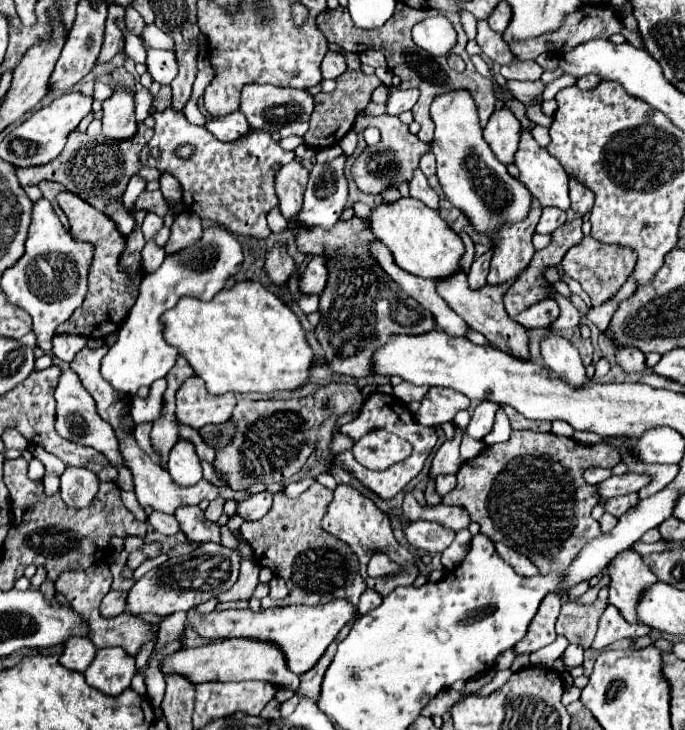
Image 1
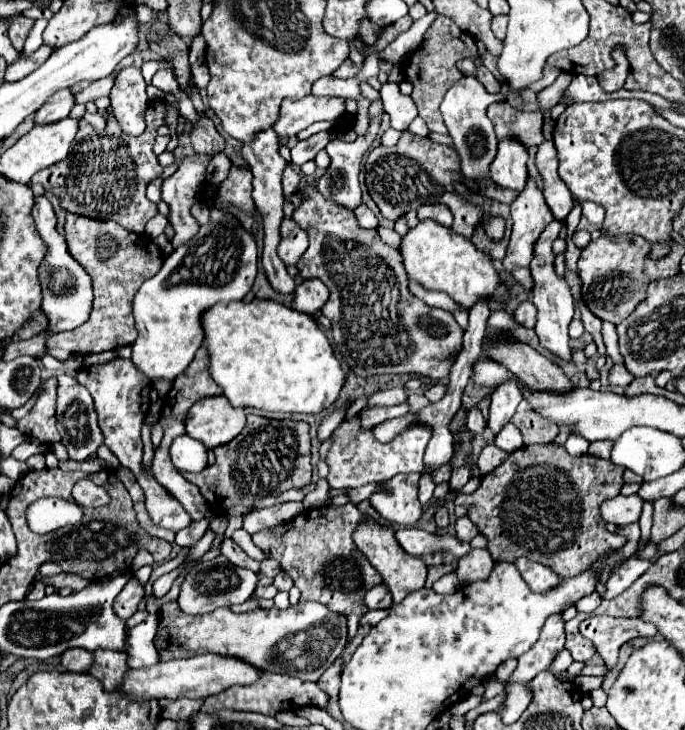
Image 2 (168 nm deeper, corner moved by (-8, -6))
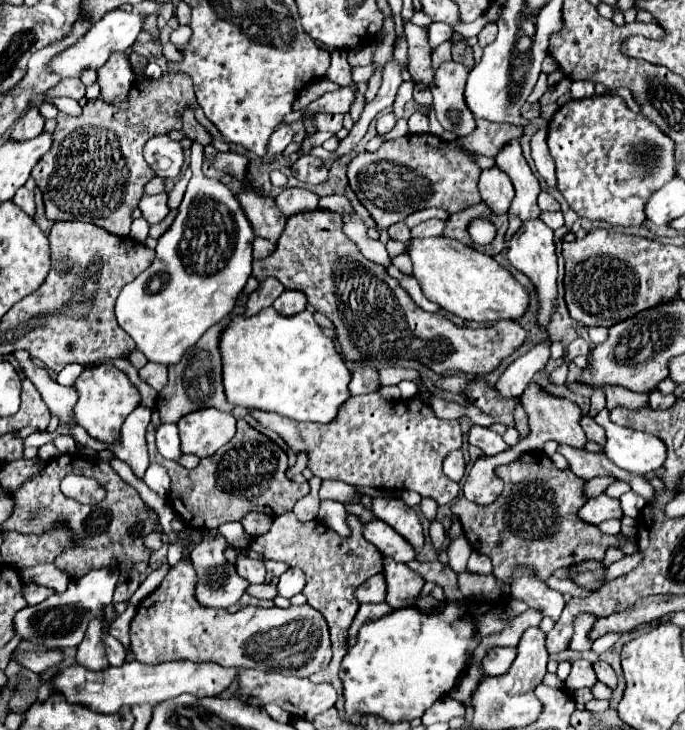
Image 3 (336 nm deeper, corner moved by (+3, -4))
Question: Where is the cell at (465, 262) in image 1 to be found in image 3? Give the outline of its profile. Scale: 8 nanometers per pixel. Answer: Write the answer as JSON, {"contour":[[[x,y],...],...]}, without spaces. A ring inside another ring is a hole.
{"contour":[[[476,119],[476,129],[470,135],[456,139],[456,143],[444,143],[444,139],[436,135],[404,135],[386,141],[374,153],[364,151],[356,155],[348,165],[350,187],[380,229],[404,221],[414,211],[426,207],[442,207],[456,213],[480,203],[476,185],[482,169],[476,165],[472,155],[494,157],[496,151],[500,151],[500,143],[506,143],[512,135],[520,137],[522,127],[484,123],[484,119]]]}

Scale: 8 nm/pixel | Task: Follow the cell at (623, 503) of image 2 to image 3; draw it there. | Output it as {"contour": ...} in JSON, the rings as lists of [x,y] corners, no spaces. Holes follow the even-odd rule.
{"contour":[[[602,493],[602,495],[586,501],[586,503],[580,507],[578,517],[580,517],[584,523],[590,523],[590,525],[600,525],[602,521],[612,519],[612,517],[620,519],[620,517],[622,517],[620,501],[608,497],[606,493]]]}

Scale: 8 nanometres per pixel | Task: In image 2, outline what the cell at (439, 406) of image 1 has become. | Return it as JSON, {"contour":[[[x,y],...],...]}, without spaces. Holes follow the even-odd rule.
{"contour":[[[479,407],[467,409],[467,429],[473,431],[475,435],[479,435],[485,429],[485,417],[481,415]]]}

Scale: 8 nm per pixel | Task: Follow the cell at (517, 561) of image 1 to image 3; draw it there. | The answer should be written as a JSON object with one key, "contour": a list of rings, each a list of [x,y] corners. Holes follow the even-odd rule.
{"contour":[[[518,569],[510,587],[512,587],[512,597],[526,601],[532,609],[540,611],[542,615],[550,617],[552,621],[560,619],[560,613],[566,605],[562,593],[552,591],[544,581],[538,581],[532,575],[532,571]]]}

